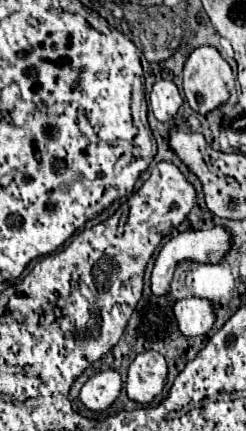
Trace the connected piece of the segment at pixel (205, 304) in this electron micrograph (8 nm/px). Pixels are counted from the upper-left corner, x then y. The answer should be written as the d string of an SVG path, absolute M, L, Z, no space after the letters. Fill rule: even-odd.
M184 299L174 305L174 313L178 319L178 327L186 337L206 335L214 321L216 309L214 303L208 299Z

